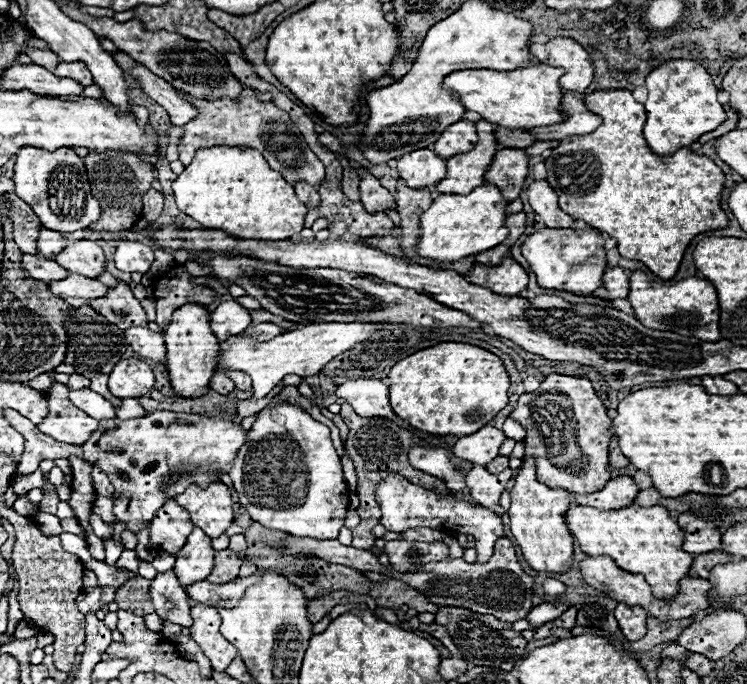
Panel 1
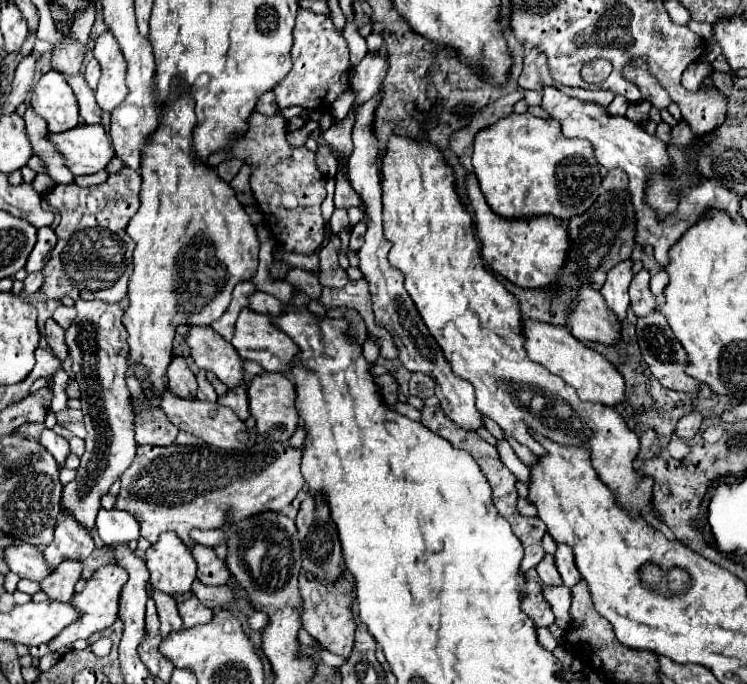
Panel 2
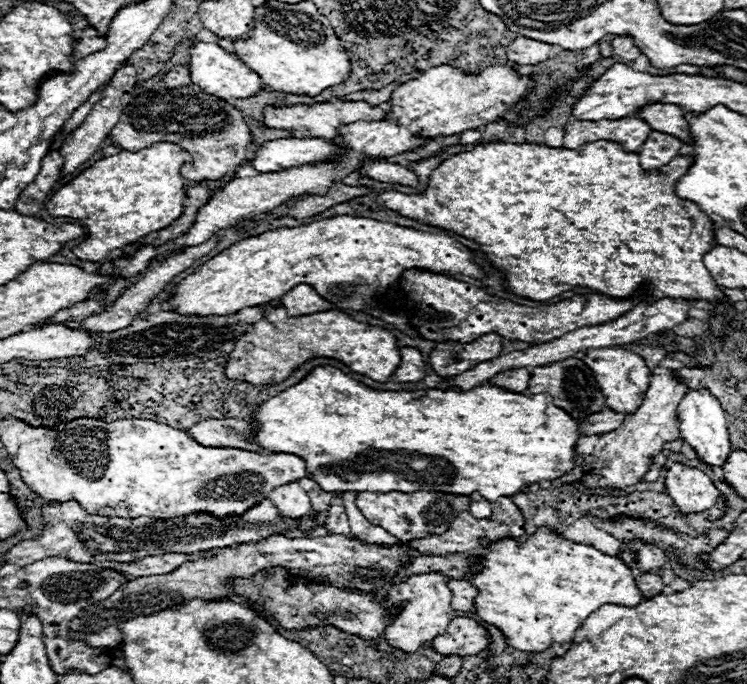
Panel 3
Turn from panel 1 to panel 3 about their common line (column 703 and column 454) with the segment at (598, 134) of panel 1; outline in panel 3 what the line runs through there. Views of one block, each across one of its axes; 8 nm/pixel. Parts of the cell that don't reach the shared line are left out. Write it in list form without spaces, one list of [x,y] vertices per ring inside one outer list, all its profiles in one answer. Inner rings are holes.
[[[598,140],[598,142],[590,142],[584,144],[576,150],[568,150],[568,148],[550,148],[550,146],[542,146],[542,144],[476,144],[470,152],[460,152],[452,158],[446,158],[432,174],[428,180],[428,186],[424,192],[420,194],[404,194],[398,190],[384,190],[376,196],[376,204],[380,208],[386,210],[394,210],[404,218],[412,218],[418,220],[422,224],[430,224],[442,230],[452,230],[468,240],[472,240],[474,244],[480,246],[480,252],[484,254],[484,258],[492,264],[492,268],[496,268],[498,272],[504,274],[504,288],[518,296],[518,298],[530,298],[536,302],[544,302],[550,300],[554,296],[558,296],[560,292],[572,290],[574,286],[586,286],[594,292],[612,296],[612,298],[628,298],[632,296],[642,284],[648,286],[650,290],[650,298],[646,302],[670,296],[670,298],[688,298],[688,300],[718,300],[722,298],[722,288],[716,286],[716,282],[712,280],[710,272],[706,270],[702,258],[708,250],[714,248],[714,222],[710,222],[710,218],[706,218],[706,214],[702,214],[702,210],[688,200],[682,200],[676,196],[674,186],[678,182],[678,178],[682,174],[686,174],[686,170],[692,164],[692,156],[678,156],[674,158],[674,162],[668,162],[666,166],[654,168],[654,170],[644,170],[640,166],[640,158],[636,152],[624,152],[624,148],[620,144],[608,142],[608,140]]]

